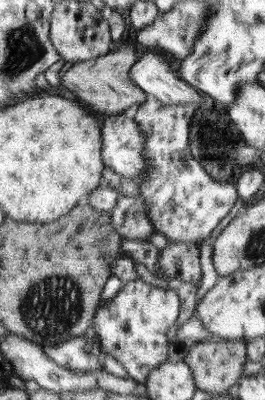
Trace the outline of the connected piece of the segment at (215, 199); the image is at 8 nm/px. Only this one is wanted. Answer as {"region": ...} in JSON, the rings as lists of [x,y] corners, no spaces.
{"region":[[[148,95],[148,100],[140,104],[133,112],[133,117],[138,121],[147,136],[147,148],[145,155],[149,160],[147,174],[138,181],[140,195],[146,198],[148,204],[148,216],[152,220],[154,230],[164,234],[170,242],[200,242],[208,237],[208,234],[216,228],[218,222],[232,210],[236,200],[235,183],[223,183],[210,178],[210,175],[190,156],[190,118],[194,111],[200,107],[199,102],[191,104],[164,104],[154,95]]]}

